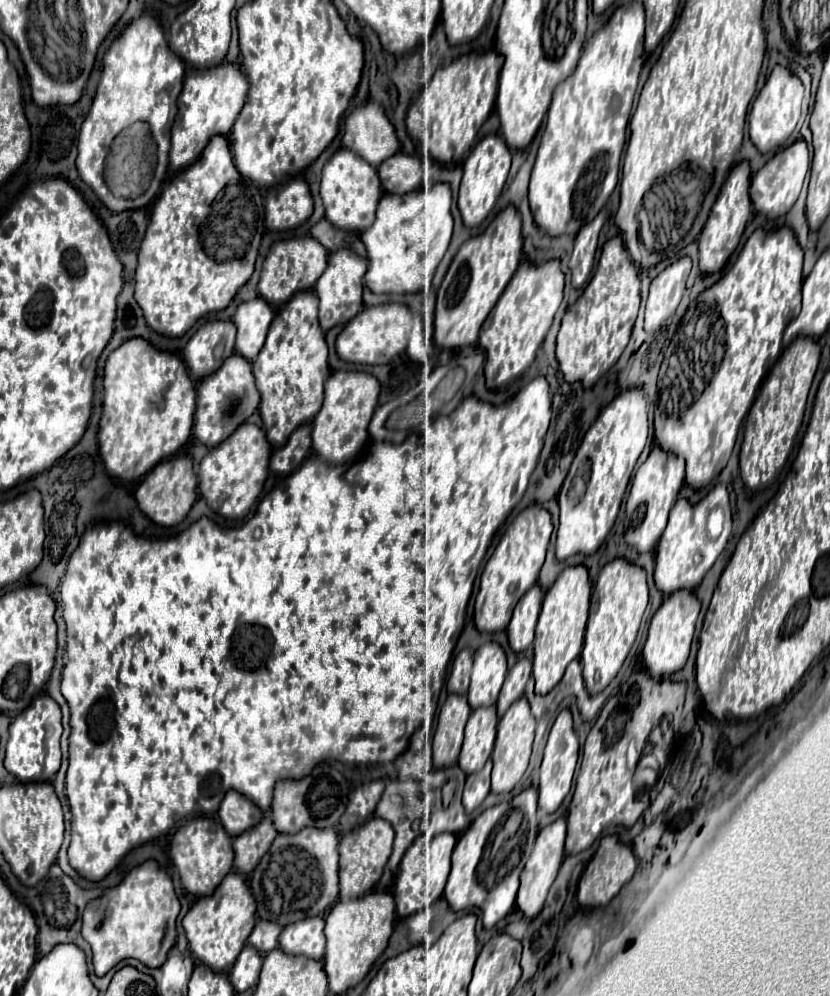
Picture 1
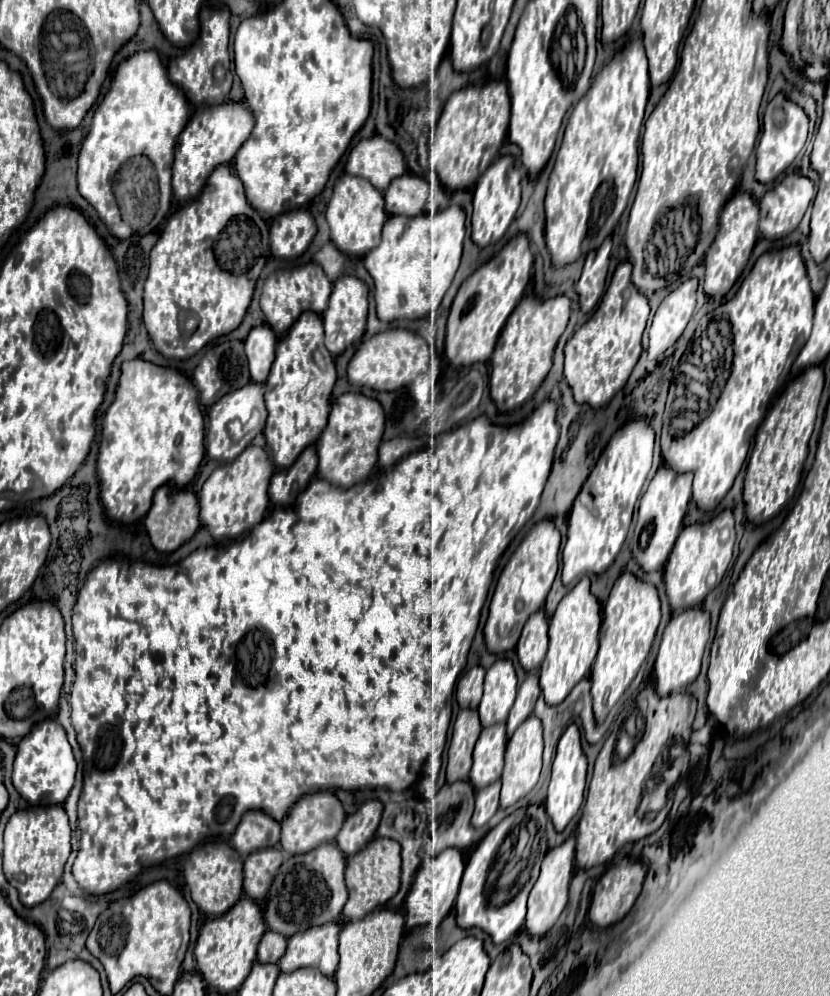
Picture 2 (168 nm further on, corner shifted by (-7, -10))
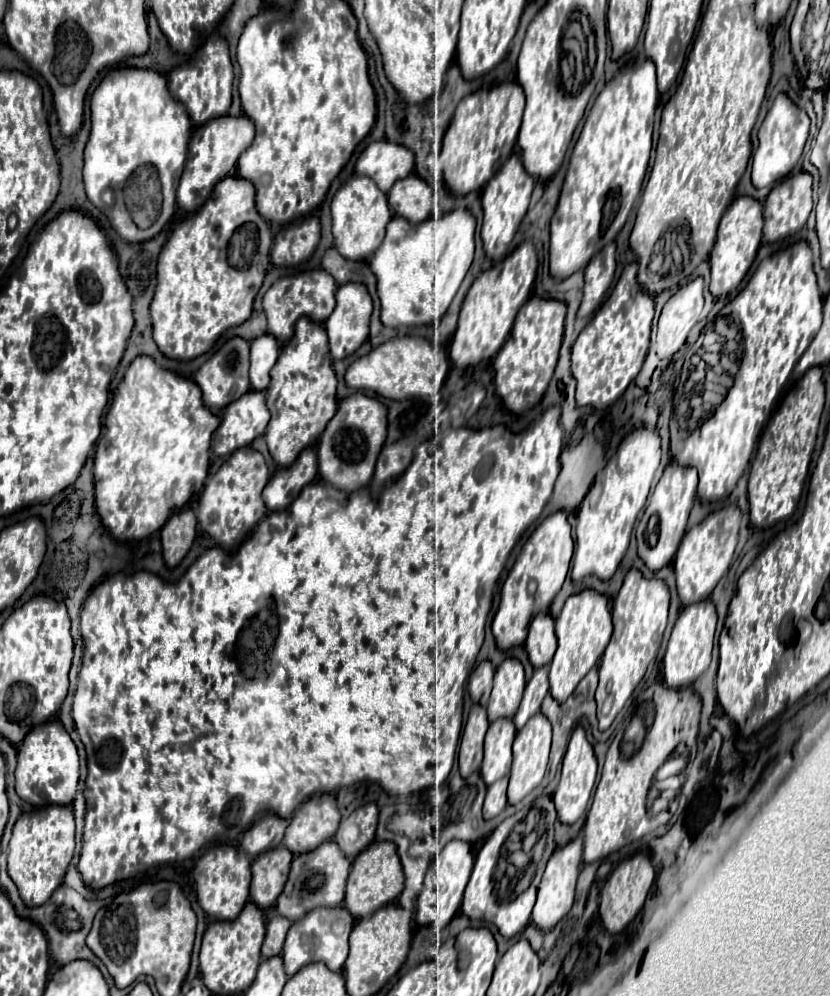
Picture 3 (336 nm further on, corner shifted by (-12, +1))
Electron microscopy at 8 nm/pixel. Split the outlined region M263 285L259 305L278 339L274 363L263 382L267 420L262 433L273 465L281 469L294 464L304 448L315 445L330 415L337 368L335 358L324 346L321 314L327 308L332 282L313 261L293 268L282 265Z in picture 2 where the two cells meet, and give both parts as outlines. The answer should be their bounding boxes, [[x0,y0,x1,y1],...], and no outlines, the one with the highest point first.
[[259,261,332,338],[262,311,337,468]]

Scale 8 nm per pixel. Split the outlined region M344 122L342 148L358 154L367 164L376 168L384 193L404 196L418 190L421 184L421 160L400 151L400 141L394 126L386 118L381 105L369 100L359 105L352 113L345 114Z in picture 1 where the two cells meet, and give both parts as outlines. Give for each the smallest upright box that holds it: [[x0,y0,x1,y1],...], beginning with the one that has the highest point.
[[342,101,400,168],[376,151,421,196]]

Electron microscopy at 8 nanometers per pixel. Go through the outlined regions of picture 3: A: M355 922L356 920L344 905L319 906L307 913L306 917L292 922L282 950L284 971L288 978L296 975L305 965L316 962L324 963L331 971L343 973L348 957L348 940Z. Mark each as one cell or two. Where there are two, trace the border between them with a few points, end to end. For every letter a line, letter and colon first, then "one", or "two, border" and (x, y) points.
A: one

